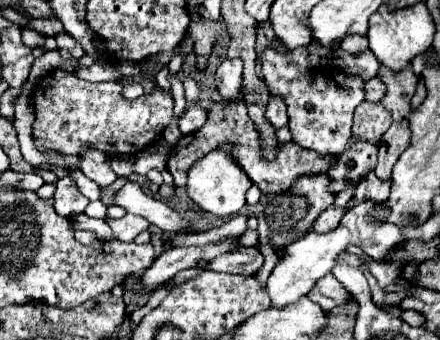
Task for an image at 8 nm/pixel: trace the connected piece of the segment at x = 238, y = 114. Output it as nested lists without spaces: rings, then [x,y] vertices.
[[[240,96],[240,100],[232,100],[232,102],[212,102],[210,110],[208,110],[208,118],[206,124],[180,138],[180,142],[172,148],[170,158],[168,158],[168,170],[174,176],[174,184],[176,186],[184,186],[186,184],[186,172],[188,168],[202,158],[204,154],[208,154],[210,150],[214,150],[216,146],[222,146],[222,142],[232,142],[238,148],[234,150],[242,170],[246,170],[248,178],[262,190],[262,194],[266,196],[274,196],[274,194],[286,194],[292,184],[304,176],[312,176],[312,174],[326,174],[334,164],[336,158],[332,156],[322,156],[314,150],[302,148],[296,142],[286,142],[286,144],[278,144],[276,146],[276,156],[274,160],[266,160],[262,158],[262,146],[260,146],[260,132],[256,128],[256,124],[250,120],[248,116],[248,106],[244,96]]]

